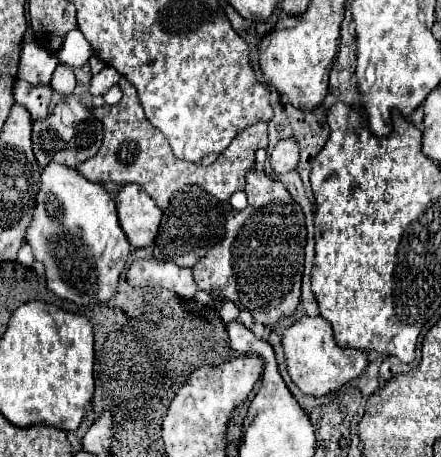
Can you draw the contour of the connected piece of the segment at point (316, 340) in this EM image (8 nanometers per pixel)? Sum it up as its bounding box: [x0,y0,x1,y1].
[283,317,367,397]

